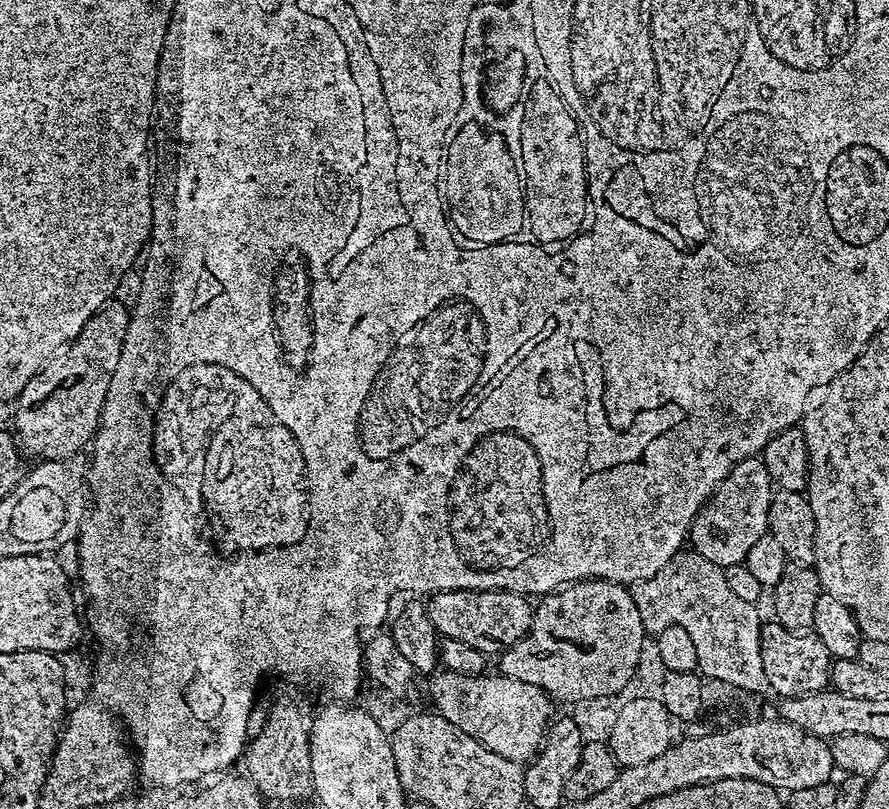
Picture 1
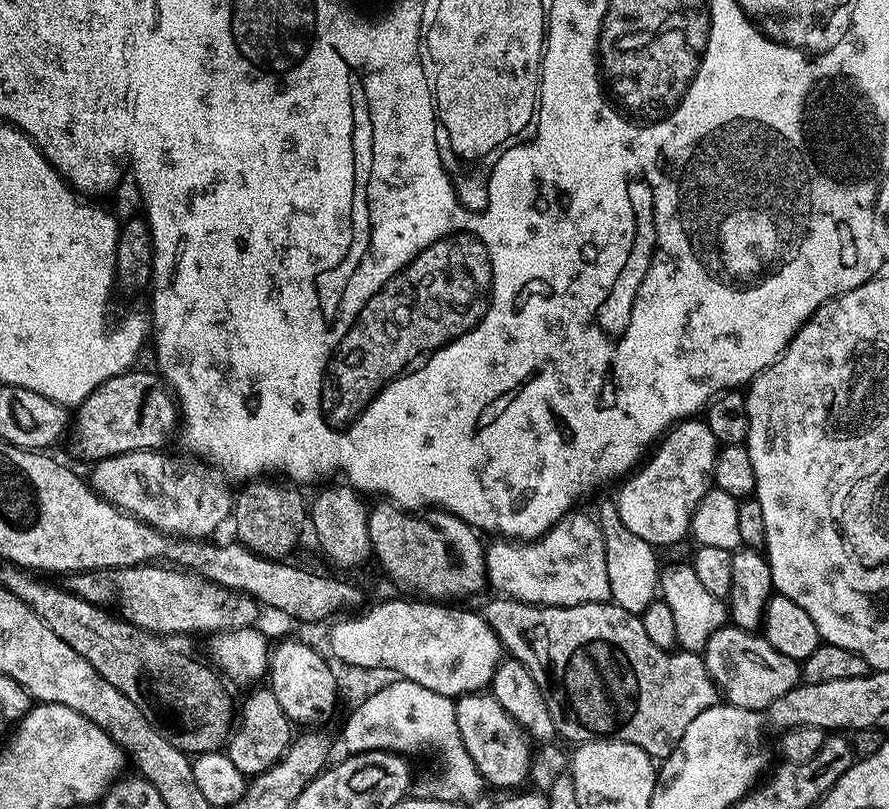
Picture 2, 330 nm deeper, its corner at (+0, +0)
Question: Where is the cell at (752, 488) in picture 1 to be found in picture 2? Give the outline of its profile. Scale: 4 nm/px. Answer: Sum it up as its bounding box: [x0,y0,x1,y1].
[614,418,718,546]

